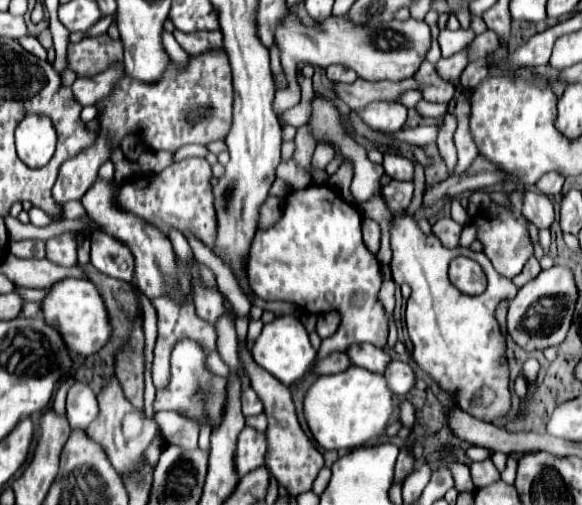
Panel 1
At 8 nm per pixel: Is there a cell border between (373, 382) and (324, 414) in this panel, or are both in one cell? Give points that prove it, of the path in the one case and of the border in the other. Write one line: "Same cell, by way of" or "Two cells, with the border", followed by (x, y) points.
Same cell, by way of (351, 397)

